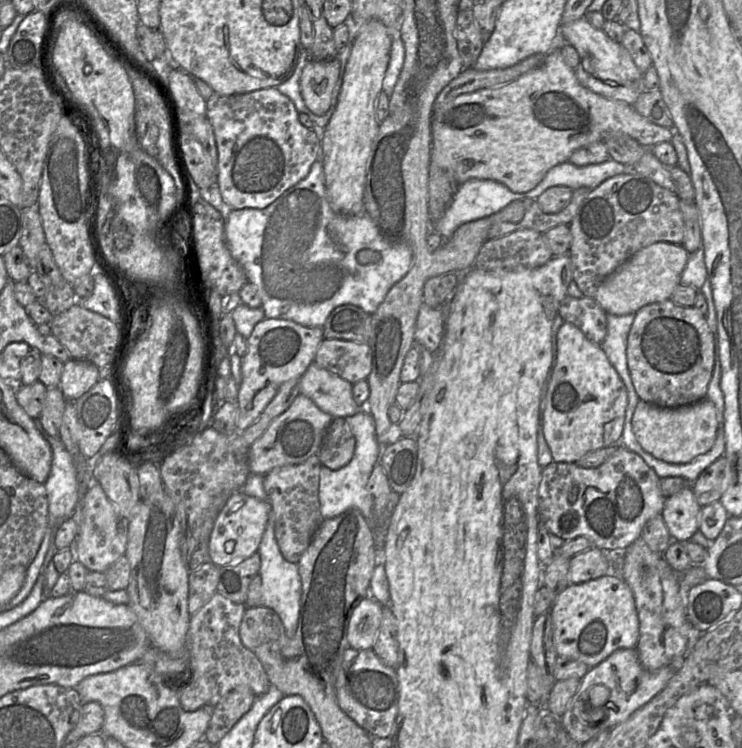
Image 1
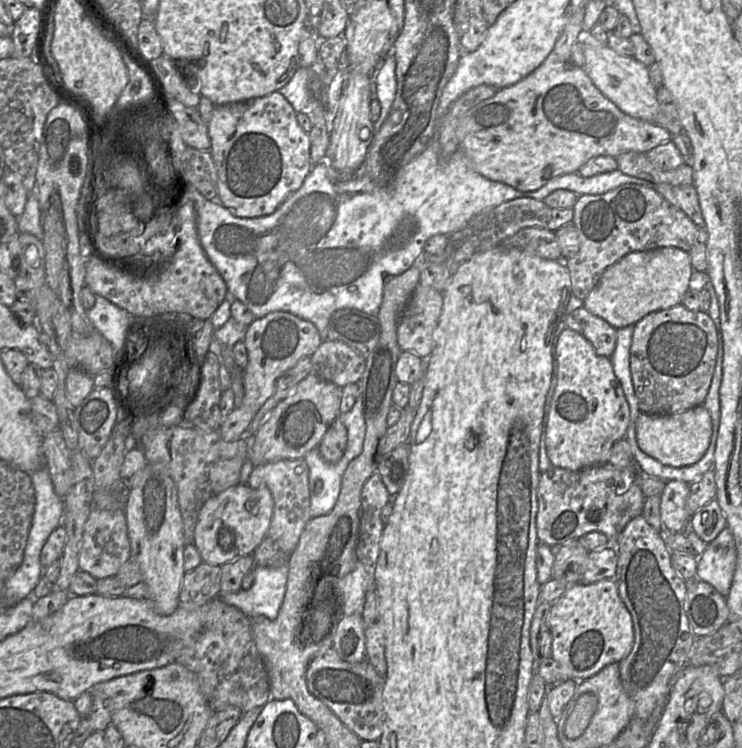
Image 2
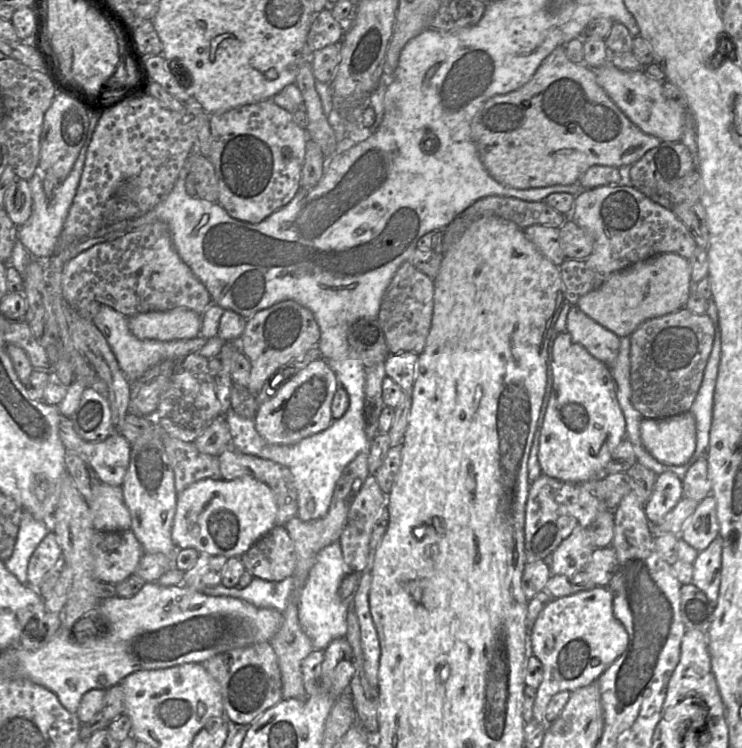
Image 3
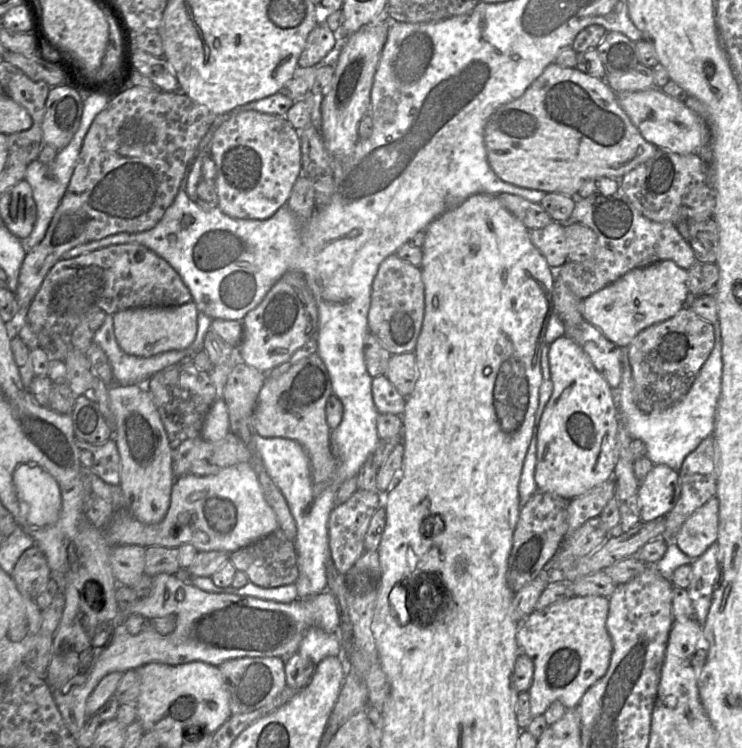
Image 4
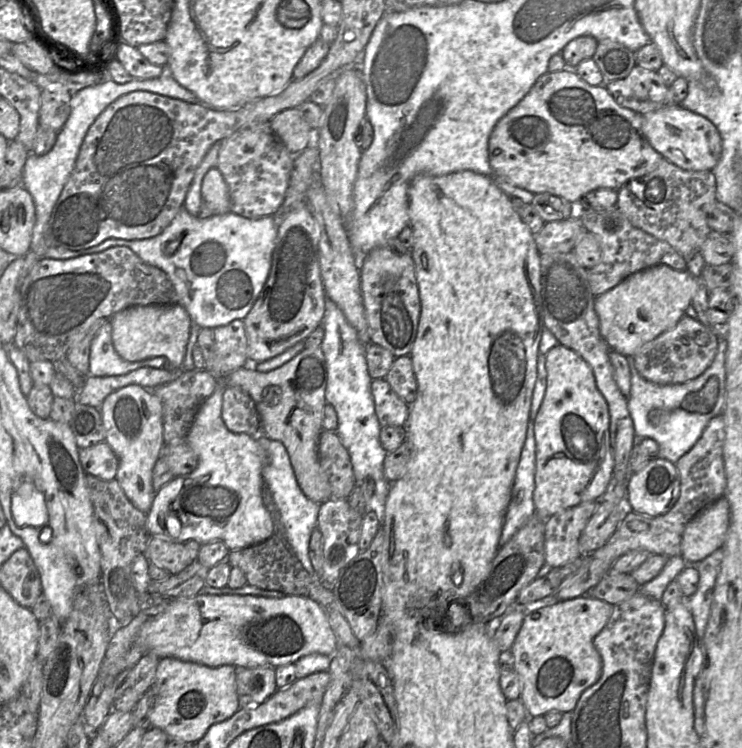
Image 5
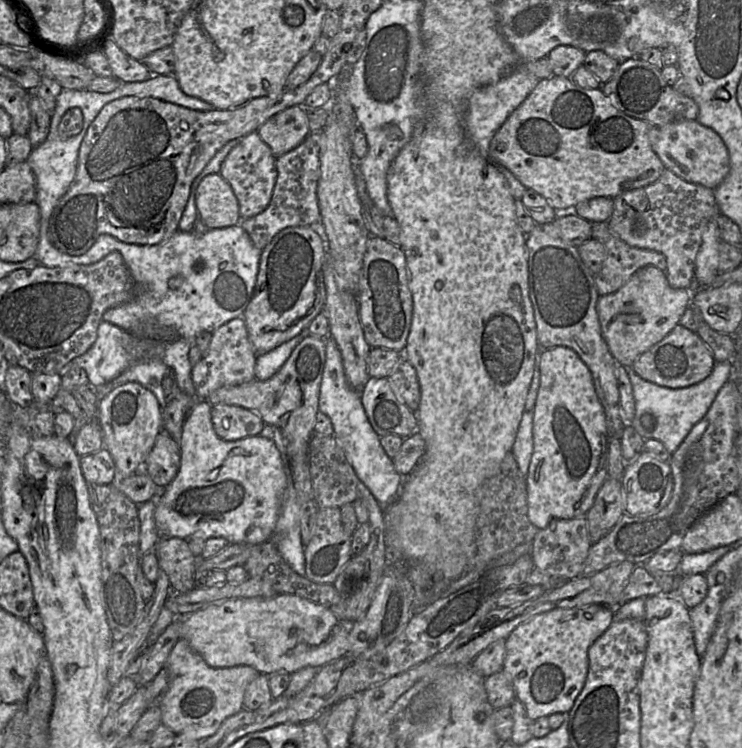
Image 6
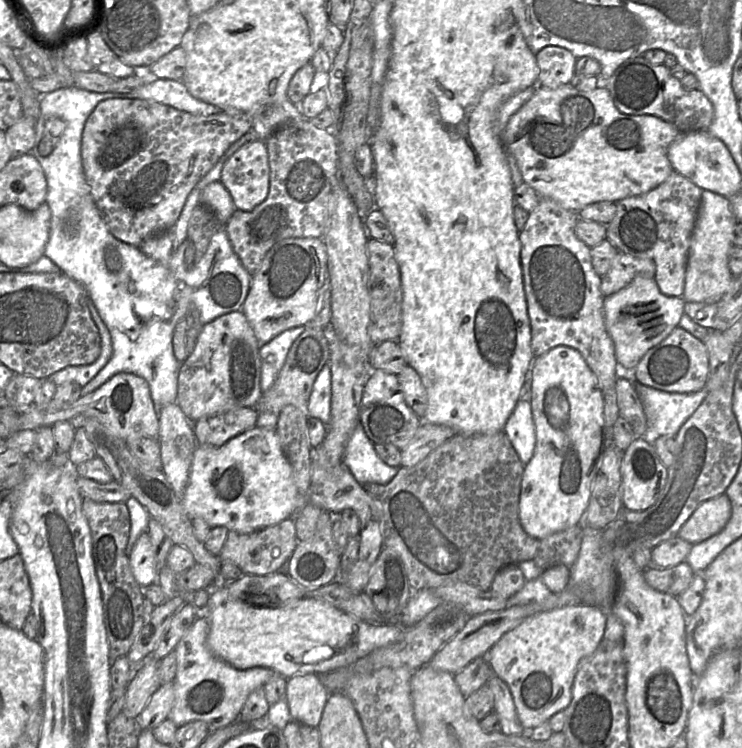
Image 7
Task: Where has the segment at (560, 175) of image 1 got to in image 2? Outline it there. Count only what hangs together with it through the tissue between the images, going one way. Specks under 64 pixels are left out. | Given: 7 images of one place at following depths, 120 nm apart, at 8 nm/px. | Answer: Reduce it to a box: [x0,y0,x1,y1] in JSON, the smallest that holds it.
[518,169,652,200]

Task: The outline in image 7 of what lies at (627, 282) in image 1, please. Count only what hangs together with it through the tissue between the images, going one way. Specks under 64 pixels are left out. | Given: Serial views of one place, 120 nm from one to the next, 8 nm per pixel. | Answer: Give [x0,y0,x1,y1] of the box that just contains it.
[605,276,685,374]

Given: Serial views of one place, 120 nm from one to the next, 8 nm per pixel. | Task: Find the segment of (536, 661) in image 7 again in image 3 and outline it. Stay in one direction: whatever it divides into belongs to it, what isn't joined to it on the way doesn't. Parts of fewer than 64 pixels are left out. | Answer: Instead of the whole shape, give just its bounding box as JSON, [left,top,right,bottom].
[530,586,628,724]

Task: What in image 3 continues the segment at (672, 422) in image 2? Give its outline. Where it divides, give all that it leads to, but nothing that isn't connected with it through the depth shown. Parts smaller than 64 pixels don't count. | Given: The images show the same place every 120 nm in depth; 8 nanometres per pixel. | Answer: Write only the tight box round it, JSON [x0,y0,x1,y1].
[640,410,696,465]

